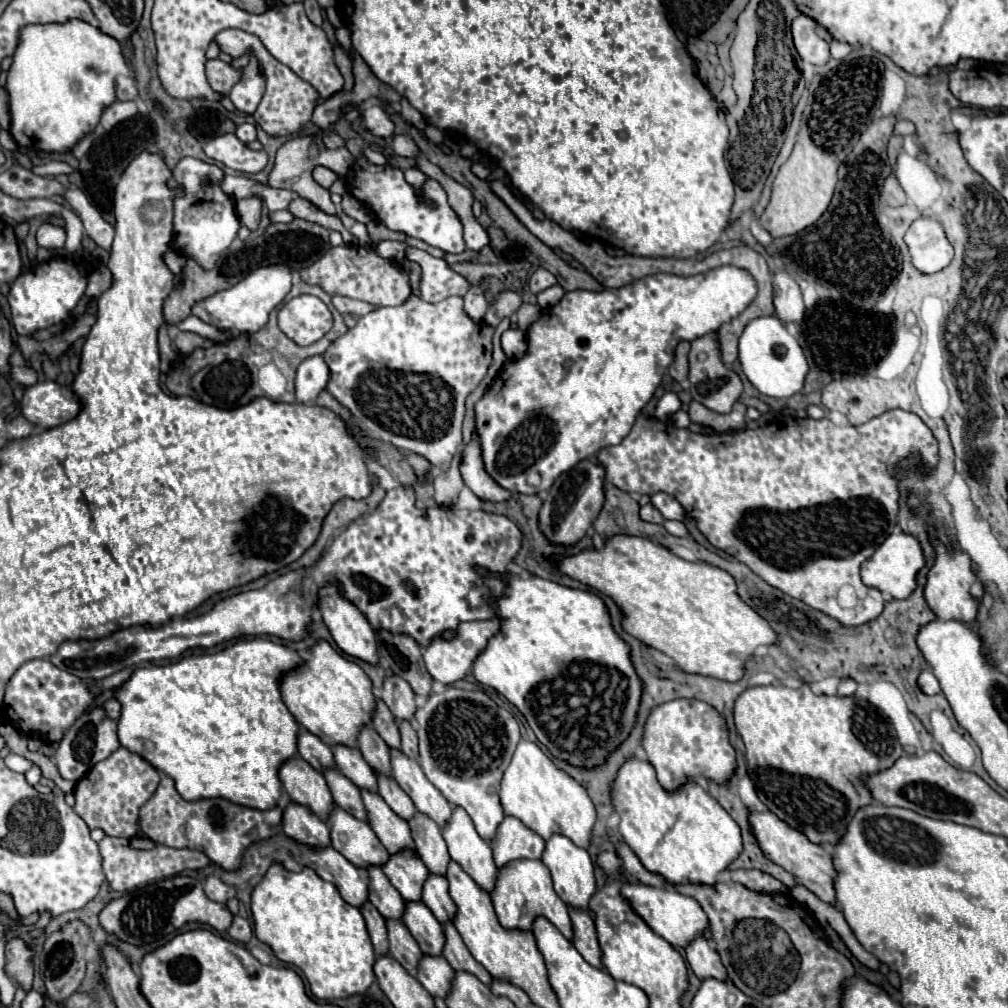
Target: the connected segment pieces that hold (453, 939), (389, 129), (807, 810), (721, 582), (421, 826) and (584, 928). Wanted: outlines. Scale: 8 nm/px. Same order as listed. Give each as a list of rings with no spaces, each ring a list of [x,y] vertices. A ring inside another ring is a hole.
[[[452,924],[444,926],[444,932],[446,932],[446,946],[444,946],[444,958],[448,960],[448,964],[456,970],[456,972],[468,972],[468,974],[474,974],[484,986],[492,986],[492,976],[486,972],[486,968],[476,962],[472,958],[472,954],[468,952],[466,944],[462,942],[460,934],[456,932],[456,928]]]
[[[372,106],[362,112],[364,126],[380,138],[390,138],[394,134],[394,122],[388,118],[388,114],[380,106]]]
[[[802,684],[800,690],[786,686],[754,686],[744,690],[736,698],[734,724],[746,746],[748,776],[756,786],[758,798],[790,828],[804,832],[812,844],[836,846],[848,830],[852,816],[872,804],[872,792],[860,784],[860,776],[882,772],[902,756],[894,728],[886,724],[872,704],[864,700],[858,704],[854,698],[816,696],[808,684]]]
[[[614,536],[604,542],[604,550],[584,550],[578,556],[564,558],[558,562],[560,572],[568,574],[582,584],[608,594],[624,614],[622,626],[628,634],[642,640],[646,646],[652,646],[666,656],[670,656],[678,668],[688,674],[702,674],[724,682],[738,682],[744,676],[746,662],[756,656],[760,646],[770,646],[778,642],[772,626],[740,596],[736,596],[736,580],[728,576],[722,568],[704,564],[704,562],[686,562],[674,556],[668,548],[650,542],[640,536]]]
[[[416,812],[416,816],[410,820],[410,828],[420,860],[430,872],[436,872],[436,876],[444,876],[444,868],[448,868],[450,856],[442,830],[420,812]]]
[[[570,908],[570,918],[572,918],[572,926],[574,926],[574,946],[576,946],[576,950],[594,968],[604,968],[602,966],[602,950],[600,950],[598,938],[596,938],[596,928],[594,928],[592,916],[584,910]]]

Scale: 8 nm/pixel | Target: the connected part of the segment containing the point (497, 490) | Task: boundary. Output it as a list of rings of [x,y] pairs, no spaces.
[[[476,436],[468,446],[462,448],[462,462],[460,462],[460,474],[464,484],[480,498],[486,502],[508,502],[510,492],[498,486],[484,470],[482,456],[480,456],[480,446],[476,442]]]

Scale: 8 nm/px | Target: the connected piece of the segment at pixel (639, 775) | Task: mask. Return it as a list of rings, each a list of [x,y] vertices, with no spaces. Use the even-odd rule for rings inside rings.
[[[628,760],[616,778],[612,790],[614,810],[620,814],[620,834],[642,866],[652,874],[660,874],[668,884],[716,884],[724,868],[728,868],[742,852],[738,824],[700,784],[688,782],[676,792],[666,792],[656,780],[656,772],[648,762]]]

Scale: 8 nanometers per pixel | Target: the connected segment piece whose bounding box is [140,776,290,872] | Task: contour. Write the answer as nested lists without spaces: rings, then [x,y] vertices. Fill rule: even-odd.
[[[162,776],[156,794],[142,806],[140,818],[142,818],[142,830],[150,840],[170,848],[202,850],[216,866],[220,866],[226,872],[234,872],[234,870],[240,870],[242,856],[248,846],[252,846],[254,842],[266,840],[268,836],[276,836],[282,830],[280,820],[288,802],[290,798],[284,794],[280,804],[266,812],[246,808],[224,798],[186,802],[176,792],[174,780],[170,776]]]

